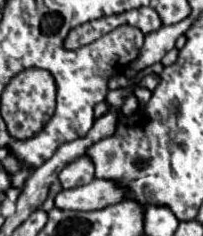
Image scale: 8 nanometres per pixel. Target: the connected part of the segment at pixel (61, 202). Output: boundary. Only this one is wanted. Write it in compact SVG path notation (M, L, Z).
M92 180L90 184L58 192L58 196L54 198L54 206L60 210L80 210L80 212L102 210L110 204L120 202L124 194L128 192L116 188L116 184L110 180Z

